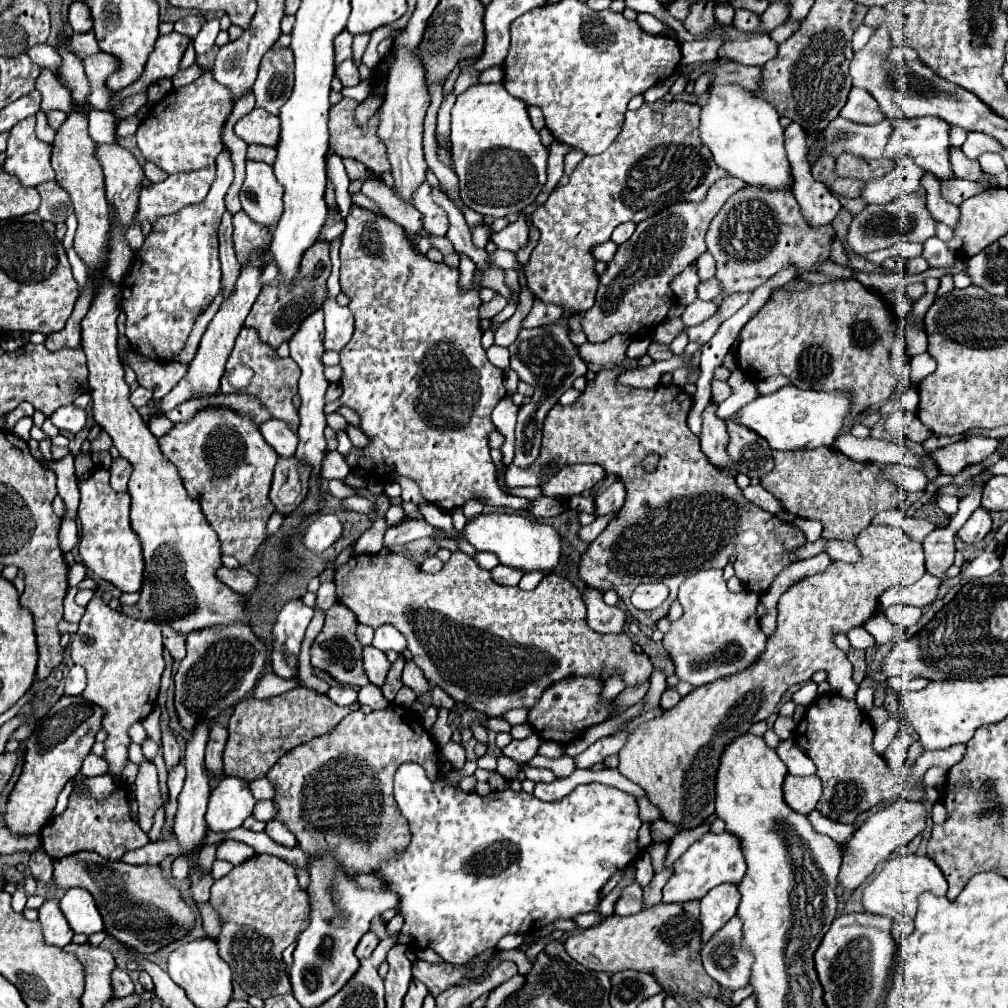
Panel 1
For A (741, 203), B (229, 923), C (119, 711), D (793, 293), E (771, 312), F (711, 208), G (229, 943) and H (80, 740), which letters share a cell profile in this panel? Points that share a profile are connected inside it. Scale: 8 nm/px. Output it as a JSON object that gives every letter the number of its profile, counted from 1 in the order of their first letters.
{"A":1,"B":2,"C":3,"D":4,"E":4,"F":5,"G":2,"H":6}

